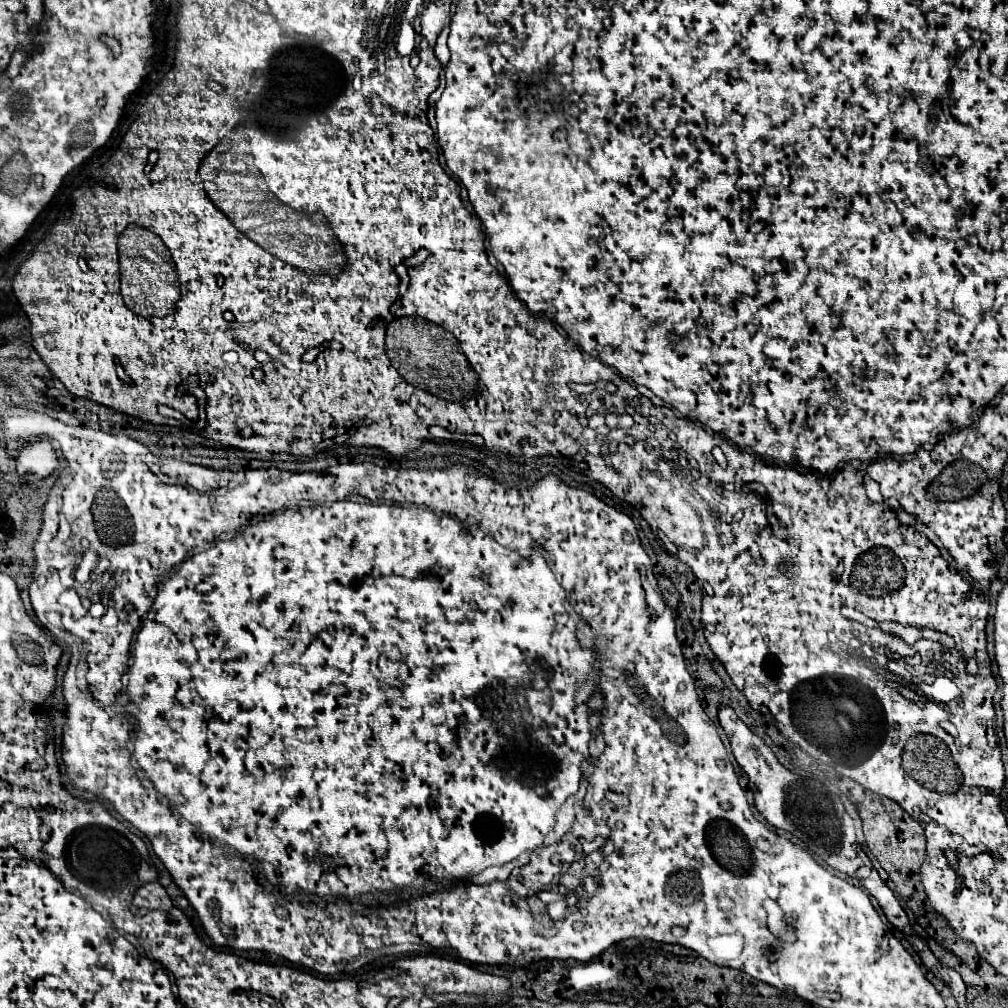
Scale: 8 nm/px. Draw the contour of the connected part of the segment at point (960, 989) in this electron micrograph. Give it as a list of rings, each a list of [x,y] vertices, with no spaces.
[[[947,968],[947,980],[945,980],[945,982],[949,984],[953,996],[957,996],[957,1002],[959,1002],[959,1004],[965,1002],[965,984],[963,984],[963,980],[957,976],[955,970]]]

